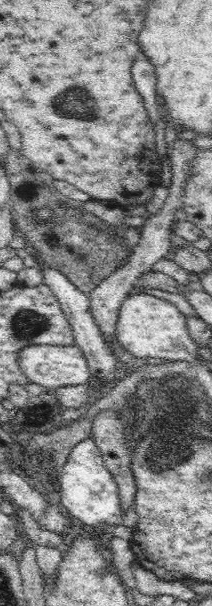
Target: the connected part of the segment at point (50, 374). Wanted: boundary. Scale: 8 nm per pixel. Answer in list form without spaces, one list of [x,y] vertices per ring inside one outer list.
[[[33,345],[23,348],[21,371],[31,383],[55,390],[64,386],[90,385],[88,363],[77,345]]]

